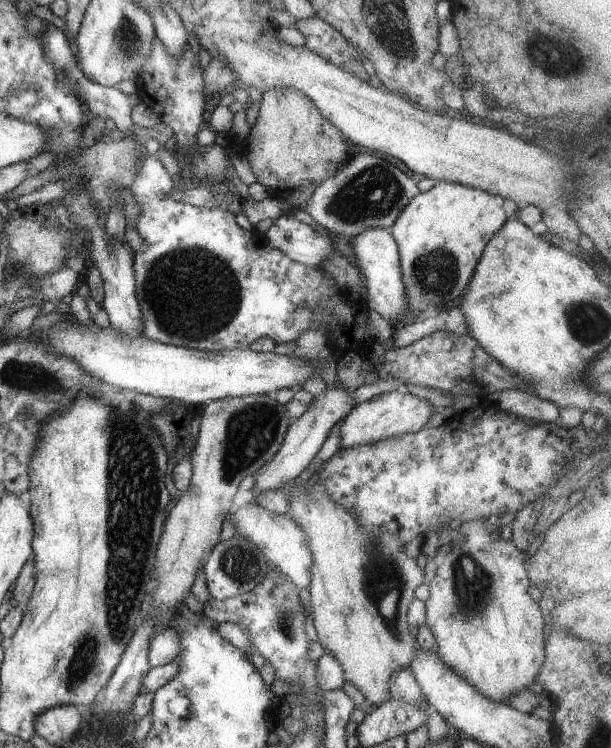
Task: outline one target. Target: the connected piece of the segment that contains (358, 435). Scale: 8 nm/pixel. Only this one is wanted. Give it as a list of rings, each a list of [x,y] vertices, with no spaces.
[[[403,389],[374,396],[358,404],[340,424],[340,450],[372,445],[388,438],[398,438],[422,430],[434,414],[432,403]]]

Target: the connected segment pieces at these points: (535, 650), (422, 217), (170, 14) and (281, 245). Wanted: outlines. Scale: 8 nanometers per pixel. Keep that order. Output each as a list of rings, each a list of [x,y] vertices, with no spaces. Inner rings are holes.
[[[486,518],[468,520],[456,529],[452,550],[428,583],[430,598],[425,601],[425,623],[434,635],[440,660],[454,668],[454,672],[462,676],[462,680],[468,680],[482,696],[506,704],[510,696],[528,690],[536,682],[546,658],[545,633],[548,625],[544,621],[544,610],[528,593],[531,585],[525,563],[528,553],[520,552],[512,541],[501,537],[494,540],[493,531],[486,526],[486,521]]]
[[[438,182],[428,192],[419,192],[402,209],[398,218],[388,229],[398,244],[400,270],[402,270],[402,280],[406,286],[406,304],[410,306],[410,314],[404,316],[403,323],[428,320],[440,312],[442,304],[463,296],[486,244],[507,221],[504,199],[489,192],[470,188],[470,186]]]
[[[163,3],[151,12],[157,38],[171,55],[179,55],[188,45],[188,34],[171,3]]]
[[[279,214],[265,236],[273,248],[309,268],[324,268],[324,261],[335,253],[330,233],[314,229],[296,216]]]

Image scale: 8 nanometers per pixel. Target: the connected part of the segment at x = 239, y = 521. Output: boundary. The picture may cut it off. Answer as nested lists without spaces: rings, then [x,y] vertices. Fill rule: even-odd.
[[[257,503],[244,504],[240,508],[232,508],[230,520],[237,529],[238,535],[246,538],[268,560],[276,566],[294,584],[298,590],[309,588],[312,554],[305,533],[300,526],[286,515],[278,515],[270,509],[264,509]]]

